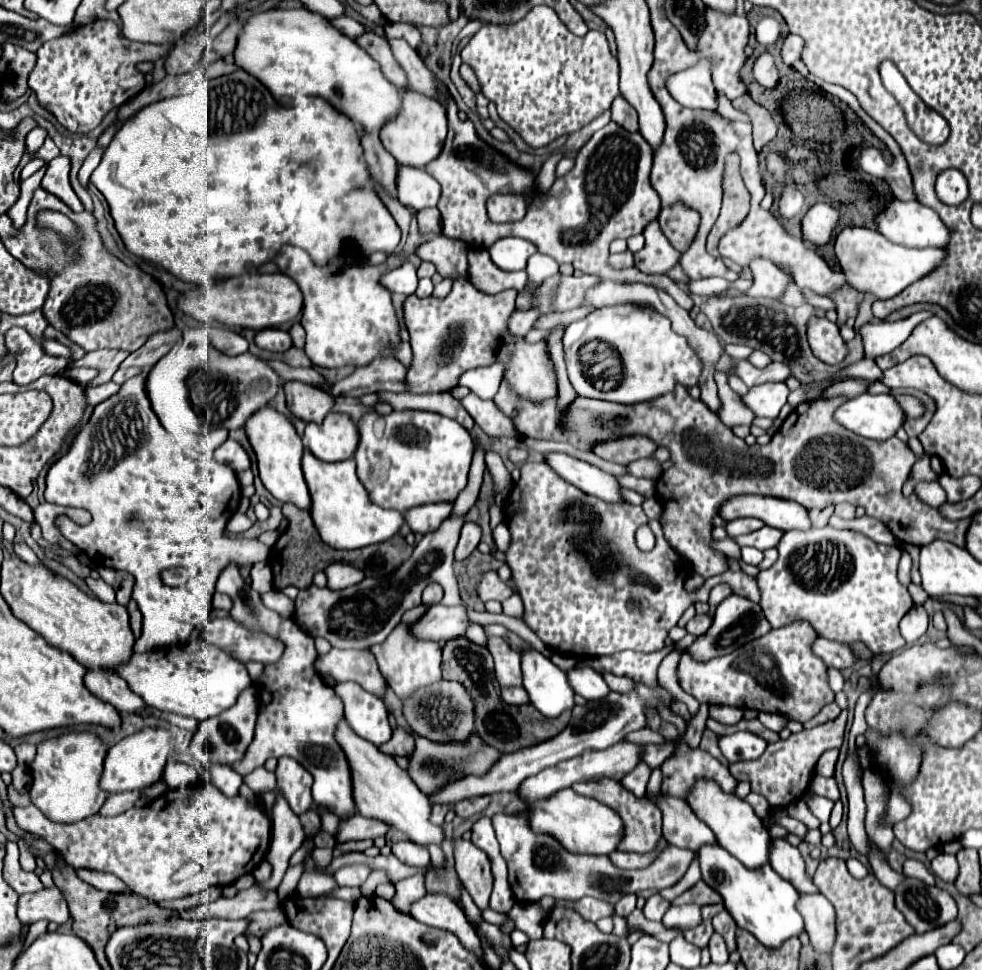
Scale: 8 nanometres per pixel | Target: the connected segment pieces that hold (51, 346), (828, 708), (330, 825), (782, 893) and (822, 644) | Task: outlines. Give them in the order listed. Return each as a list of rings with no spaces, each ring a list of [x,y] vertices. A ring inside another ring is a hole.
[[[46,340],[46,342],[44,342],[44,350],[46,350],[48,354],[52,354],[52,356],[62,356],[62,358],[66,358],[68,364],[72,362],[72,352],[70,352],[70,348],[64,346],[64,344],[60,344],[60,342],[56,342],[56,340]]]
[[[832,702],[832,704],[826,704],[810,722],[806,722],[804,726],[806,728],[810,728],[810,726],[818,726],[818,724],[822,724],[822,722],[826,722],[826,720],[834,720],[836,716],[840,714],[840,708],[838,708],[838,704],[836,702]]]
[[[328,811],[320,812],[319,816],[321,819],[322,830],[332,836],[335,836],[340,819]]]
[[[702,846],[696,856],[702,866],[704,882],[722,894],[724,906],[736,924],[756,936],[758,942],[768,948],[780,948],[786,940],[794,936],[798,938],[804,932],[804,918],[796,908],[800,894],[770,866],[766,866],[766,870],[748,870],[738,858],[730,856],[720,846]]]
[[[816,638],[812,642],[812,652],[822,658],[822,662],[826,666],[834,666],[838,670],[846,670],[846,668],[852,668],[854,666],[854,656],[852,656],[852,650],[842,644],[842,642],[834,642],[834,640],[828,640],[828,638]]]

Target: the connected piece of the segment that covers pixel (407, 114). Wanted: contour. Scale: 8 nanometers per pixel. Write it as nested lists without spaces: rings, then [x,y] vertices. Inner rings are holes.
[[[404,90],[402,114],[398,114],[398,118],[390,120],[380,130],[380,140],[386,146],[386,150],[396,158],[396,162],[400,166],[426,168],[432,160],[436,160],[440,156],[446,134],[448,134],[446,108],[438,106],[438,102],[426,98],[424,94],[418,94],[414,90]]]

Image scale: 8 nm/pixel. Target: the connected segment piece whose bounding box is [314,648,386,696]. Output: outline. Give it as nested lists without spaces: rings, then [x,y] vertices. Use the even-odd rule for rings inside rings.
[[[332,648],[328,654],[316,658],[314,668],[318,674],[330,674],[338,682],[358,682],[376,696],[384,694],[384,678],[378,662],[370,650],[340,650]]]

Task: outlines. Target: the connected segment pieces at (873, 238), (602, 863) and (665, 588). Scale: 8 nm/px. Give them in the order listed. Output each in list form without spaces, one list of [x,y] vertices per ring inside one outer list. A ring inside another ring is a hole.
[[[844,228],[836,236],[836,258],[846,274],[850,286],[858,288],[860,292],[872,292],[878,298],[894,298],[910,284],[918,282],[926,274],[940,268],[946,260],[944,248],[908,248],[896,242],[890,242],[882,234],[870,228]]]
[[[494,814],[492,824],[496,828],[500,852],[508,864],[510,888],[520,902],[538,902],[542,896],[552,896],[558,900],[580,900],[582,896],[594,896],[614,906],[626,892],[662,890],[676,884],[686,874],[694,858],[692,850],[668,846],[646,870],[622,870],[614,866],[608,856],[568,852],[554,836],[528,828],[528,816]]]
[[[524,462],[522,476],[512,486],[506,502],[504,514],[508,518],[508,528],[512,542],[506,550],[506,564],[512,570],[512,582],[522,592],[524,616],[522,620],[534,630],[534,634],[552,650],[574,656],[606,656],[622,650],[634,652],[656,652],[666,646],[666,638],[672,626],[678,624],[682,612],[690,602],[708,602],[709,593],[720,583],[727,583],[736,594],[750,596],[760,600],[760,590],[756,580],[748,574],[726,571],[722,575],[708,578],[694,592],[684,590],[684,582],[690,576],[692,568],[684,556],[680,556],[664,538],[662,526],[658,520],[650,520],[640,506],[610,506],[596,496],[584,494],[564,478],[560,478],[546,462]],[[648,524],[656,536],[656,548],[652,552],[642,552],[636,546],[636,530]],[[590,544],[594,550],[604,546],[602,552],[608,552],[608,562],[590,562]]]

